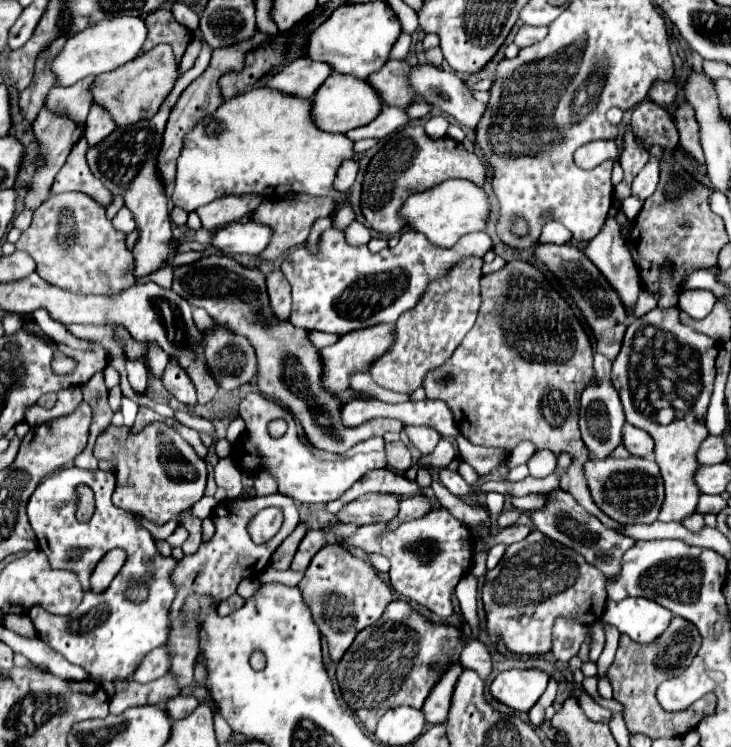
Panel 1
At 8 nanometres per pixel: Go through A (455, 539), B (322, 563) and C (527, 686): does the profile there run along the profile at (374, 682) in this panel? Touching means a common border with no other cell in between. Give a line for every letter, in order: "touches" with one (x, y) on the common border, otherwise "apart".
A: touches (405, 599)
B: touches (365, 627)
C: apart

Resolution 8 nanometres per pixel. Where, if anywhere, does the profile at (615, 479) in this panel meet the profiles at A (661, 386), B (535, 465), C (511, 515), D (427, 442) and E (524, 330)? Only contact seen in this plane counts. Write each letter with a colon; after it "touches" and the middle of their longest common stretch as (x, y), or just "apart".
A: touches (663, 484)
B: apart
C: apart
D: apart
E: touches (593, 498)

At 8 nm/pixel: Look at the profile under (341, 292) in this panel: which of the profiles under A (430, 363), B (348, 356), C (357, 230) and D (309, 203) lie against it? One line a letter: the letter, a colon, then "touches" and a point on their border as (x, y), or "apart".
A: touches (438, 278)
B: touches (368, 327)
C: touches (351, 244)
D: touches (293, 248)

